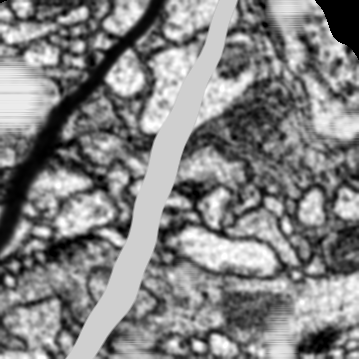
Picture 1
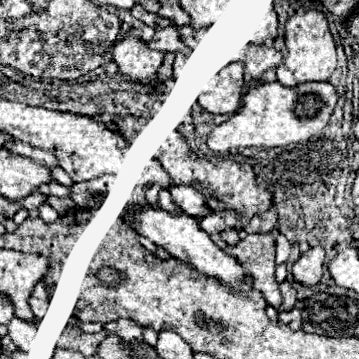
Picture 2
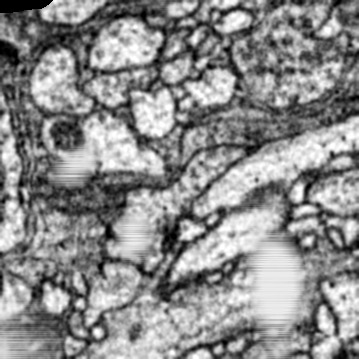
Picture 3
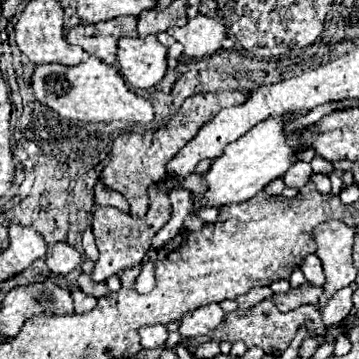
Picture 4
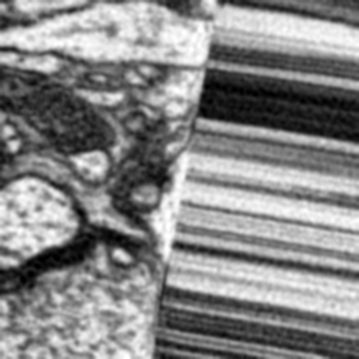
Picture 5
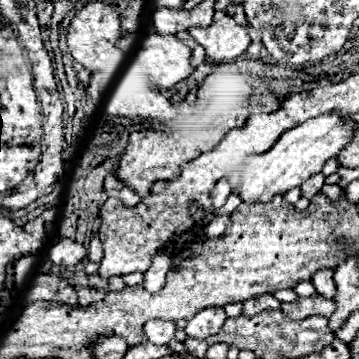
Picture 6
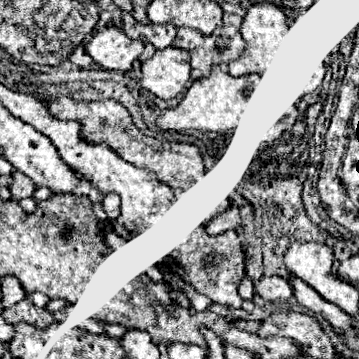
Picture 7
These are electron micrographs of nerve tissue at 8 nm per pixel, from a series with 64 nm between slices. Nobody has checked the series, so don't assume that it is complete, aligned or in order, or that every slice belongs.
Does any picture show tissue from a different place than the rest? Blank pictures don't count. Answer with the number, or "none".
5

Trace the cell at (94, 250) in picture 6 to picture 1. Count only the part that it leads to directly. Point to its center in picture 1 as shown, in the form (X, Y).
(276, 206)

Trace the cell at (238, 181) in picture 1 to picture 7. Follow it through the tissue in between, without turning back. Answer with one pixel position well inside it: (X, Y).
(179, 165)

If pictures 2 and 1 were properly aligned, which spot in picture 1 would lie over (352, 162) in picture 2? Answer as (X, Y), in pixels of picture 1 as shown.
(299, 100)

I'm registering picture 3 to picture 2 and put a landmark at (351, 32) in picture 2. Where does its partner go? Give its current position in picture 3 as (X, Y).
(11, 70)

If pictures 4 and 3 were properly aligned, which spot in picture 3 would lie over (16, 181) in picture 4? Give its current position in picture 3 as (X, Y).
(29, 232)

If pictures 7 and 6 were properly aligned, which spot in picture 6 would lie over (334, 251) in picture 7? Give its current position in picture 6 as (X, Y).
(40, 225)

